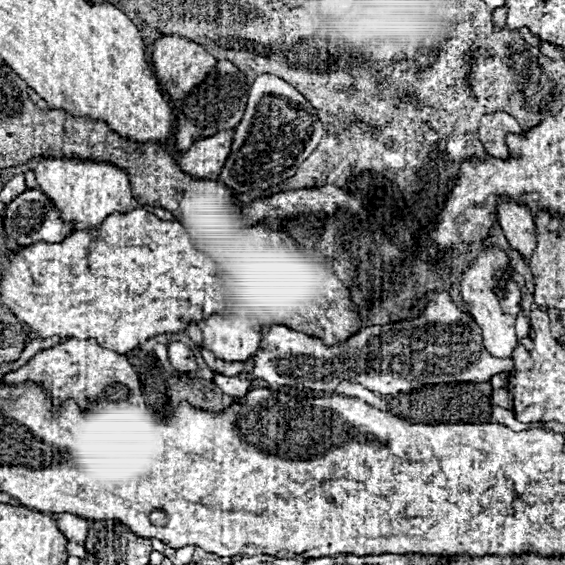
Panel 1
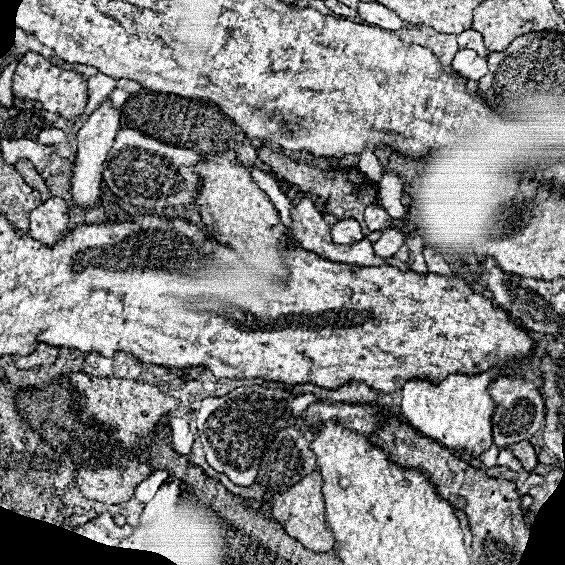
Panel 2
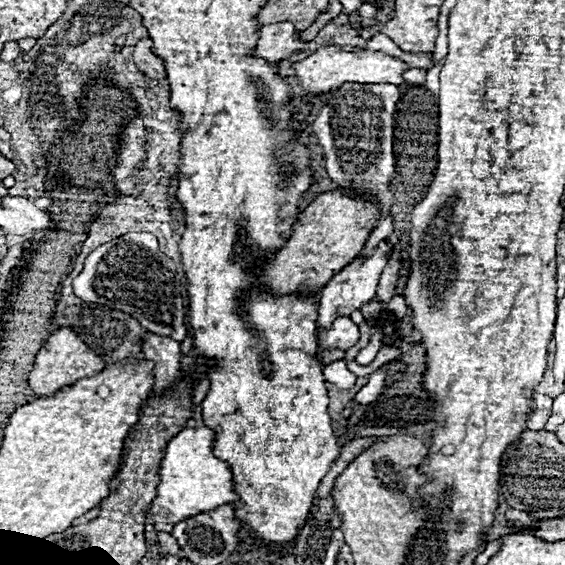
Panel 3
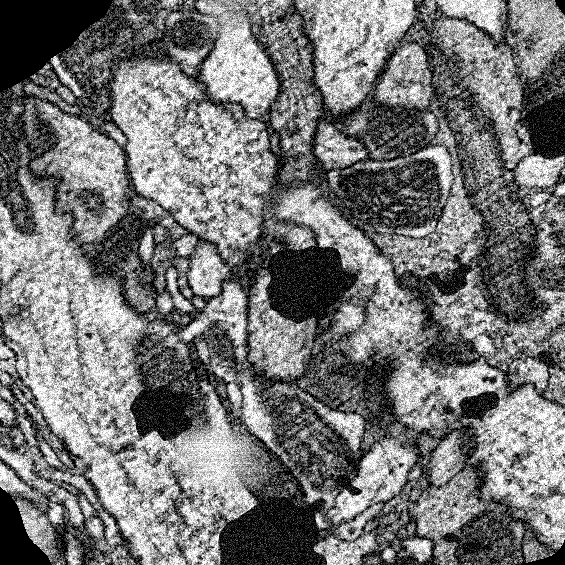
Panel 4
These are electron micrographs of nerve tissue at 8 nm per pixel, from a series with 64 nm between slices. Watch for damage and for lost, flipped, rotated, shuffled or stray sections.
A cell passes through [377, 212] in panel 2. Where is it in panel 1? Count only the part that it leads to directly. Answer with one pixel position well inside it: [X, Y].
[444, 345]

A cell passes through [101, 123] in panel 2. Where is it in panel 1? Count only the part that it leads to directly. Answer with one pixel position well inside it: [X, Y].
[492, 299]

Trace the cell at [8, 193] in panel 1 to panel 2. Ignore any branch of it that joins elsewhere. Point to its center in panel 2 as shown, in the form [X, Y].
[507, 458]

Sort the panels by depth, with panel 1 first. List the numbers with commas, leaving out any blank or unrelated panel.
1, 4, 3, 2

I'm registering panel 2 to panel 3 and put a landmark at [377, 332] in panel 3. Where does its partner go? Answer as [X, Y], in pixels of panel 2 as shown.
[353, 202]

